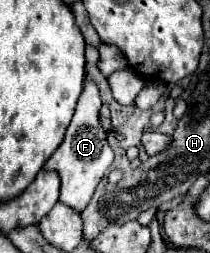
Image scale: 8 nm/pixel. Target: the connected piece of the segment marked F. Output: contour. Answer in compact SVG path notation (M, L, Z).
M85 81L83 93L77 103L77 111L73 115L71 125L67 127L67 135L63 143L57 147L57 151L43 165L45 171L59 173L59 179L61 179L59 201L73 207L75 211L83 211L87 207L87 203L91 201L95 193L97 183L101 181L101 177L107 173L107 169L113 163L113 149L107 143L105 129L99 125L99 107L101 107L99 89L93 83Z

